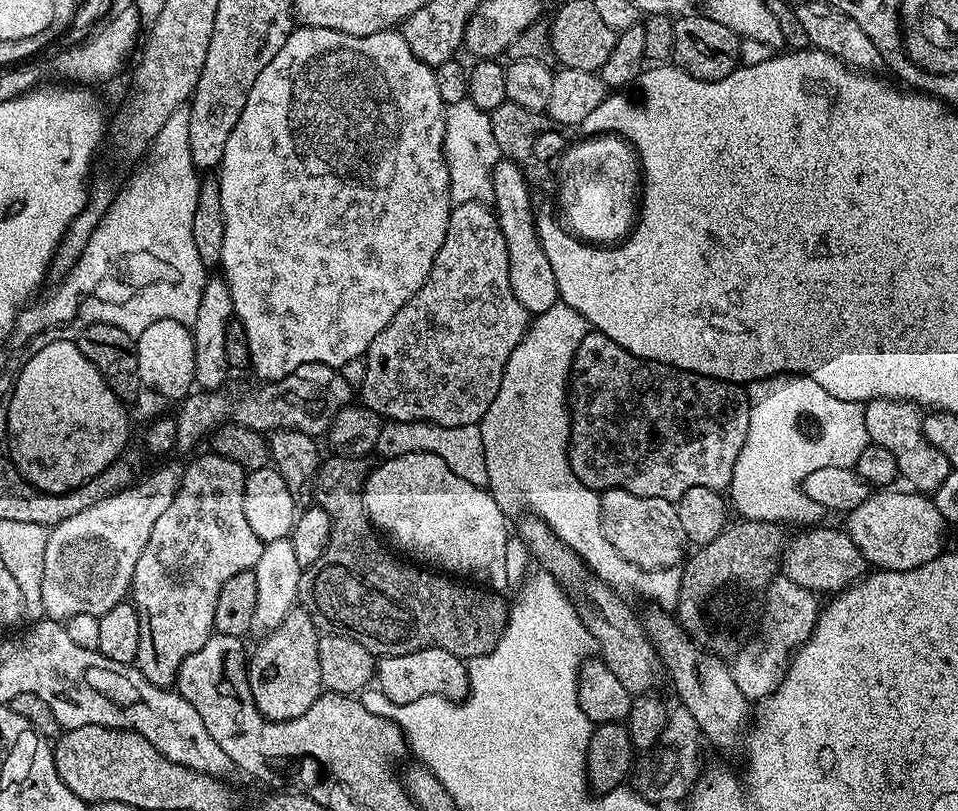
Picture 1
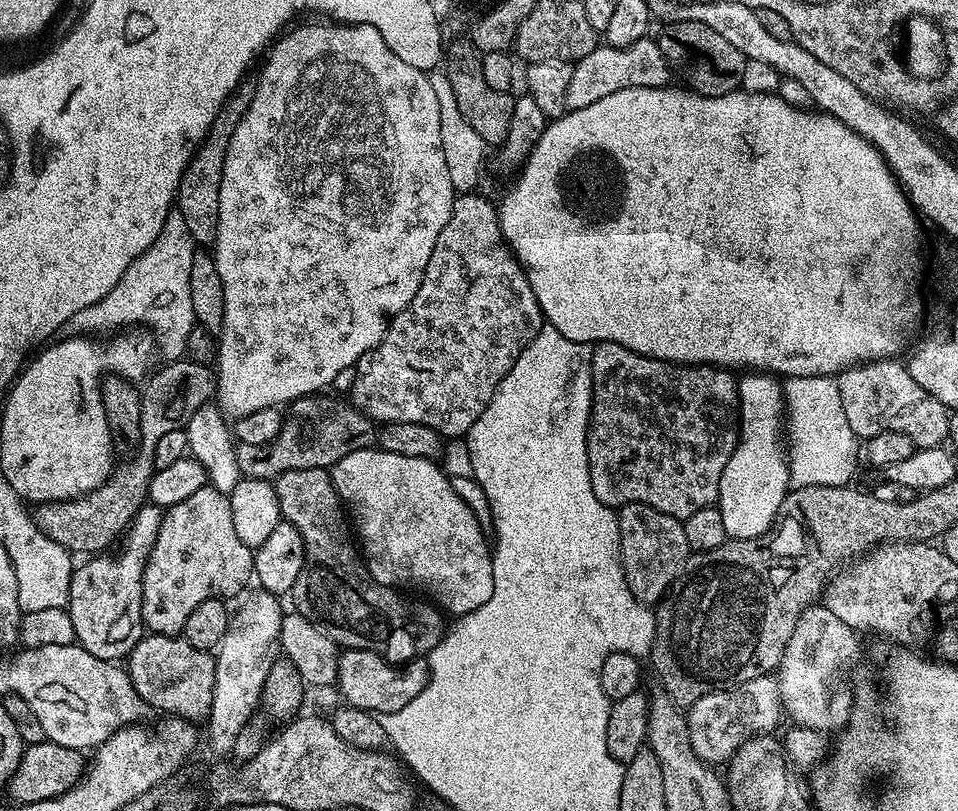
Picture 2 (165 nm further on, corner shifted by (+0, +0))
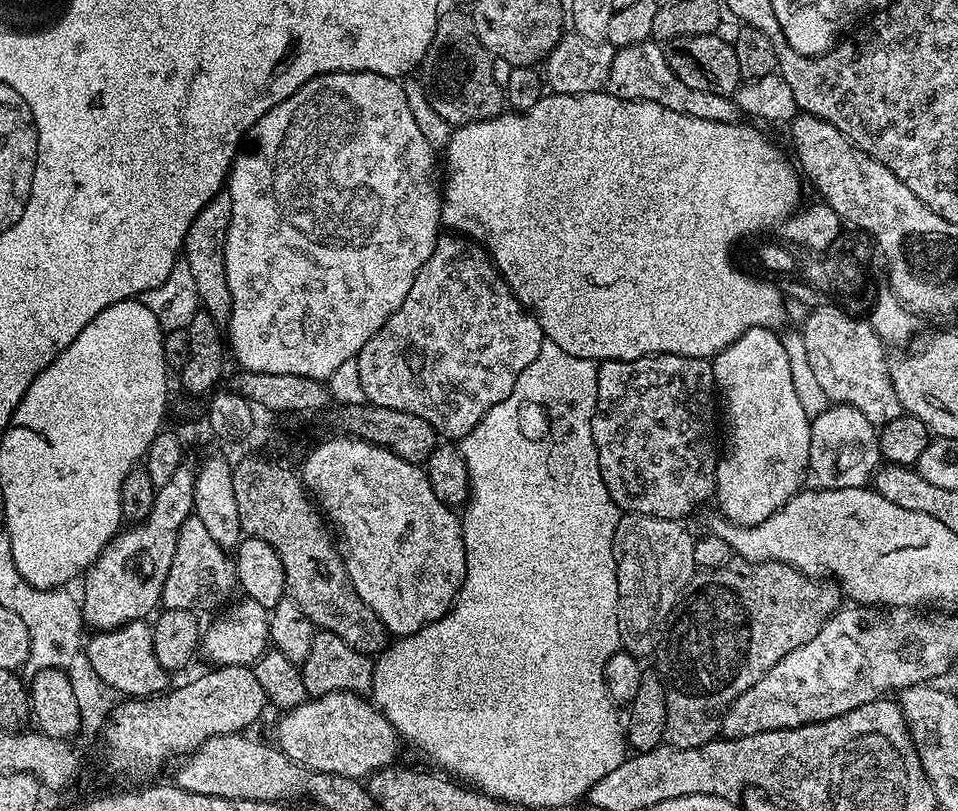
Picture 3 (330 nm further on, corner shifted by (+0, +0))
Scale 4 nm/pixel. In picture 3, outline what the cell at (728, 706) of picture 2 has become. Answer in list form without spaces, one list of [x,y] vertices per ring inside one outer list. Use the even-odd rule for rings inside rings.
[[[852,606],[841,607],[831,618],[798,650],[790,650],[782,662],[772,667],[764,677],[746,694],[742,694],[736,701],[729,704],[719,717],[721,733],[727,739],[737,740],[753,736],[759,732],[770,730],[786,730],[807,724],[817,724],[835,716],[846,714],[858,706],[868,704],[872,700],[879,700],[893,688],[903,690],[908,688],[908,680],[900,680],[900,676],[892,676],[892,668],[896,668],[896,648],[888,648],[880,636],[868,636],[868,631],[860,632],[856,628],[856,616],[852,616]]]

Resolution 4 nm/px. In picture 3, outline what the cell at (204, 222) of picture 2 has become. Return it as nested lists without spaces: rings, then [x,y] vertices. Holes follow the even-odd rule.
[[[226,190],[210,198],[202,210],[198,210],[198,218],[186,230],[182,259],[190,266],[190,275],[194,277],[194,286],[198,290],[200,308],[208,312],[218,322],[226,322],[230,318],[232,299],[230,286],[226,282],[226,234],[230,230],[230,214],[232,203]]]

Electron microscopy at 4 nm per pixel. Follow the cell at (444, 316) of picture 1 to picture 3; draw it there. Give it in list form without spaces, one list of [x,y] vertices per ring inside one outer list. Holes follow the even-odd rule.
[[[441,234],[436,238],[436,248],[430,254],[430,258],[426,258],[422,270],[418,270],[418,278],[414,278],[414,286],[410,286],[406,302],[402,302],[402,306],[384,323],[382,330],[378,330],[378,334],[374,334],[374,338],[370,338],[366,346],[362,346],[355,360],[367,403],[377,404],[390,410],[406,410],[406,414],[418,414],[418,418],[426,418],[426,422],[430,422],[433,430],[445,441],[459,442],[466,434],[470,434],[470,430],[474,430],[474,426],[478,426],[478,422],[490,409],[498,406],[498,402],[502,402],[502,398],[510,394],[510,390],[514,390],[518,374],[522,374],[522,370],[526,370],[526,366],[530,366],[530,362],[538,358],[538,350],[544,339],[546,339],[544,331],[540,329],[535,316],[512,293],[487,252],[463,234]]]

